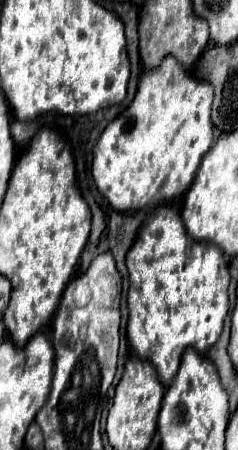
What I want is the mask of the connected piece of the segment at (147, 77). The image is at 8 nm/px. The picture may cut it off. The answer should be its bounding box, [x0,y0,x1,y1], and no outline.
[94,57,214,211]

